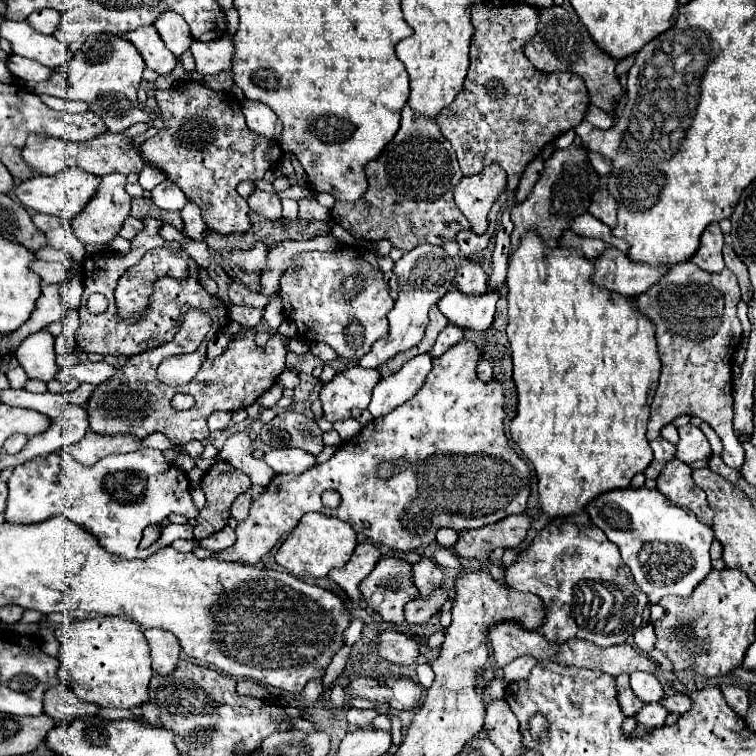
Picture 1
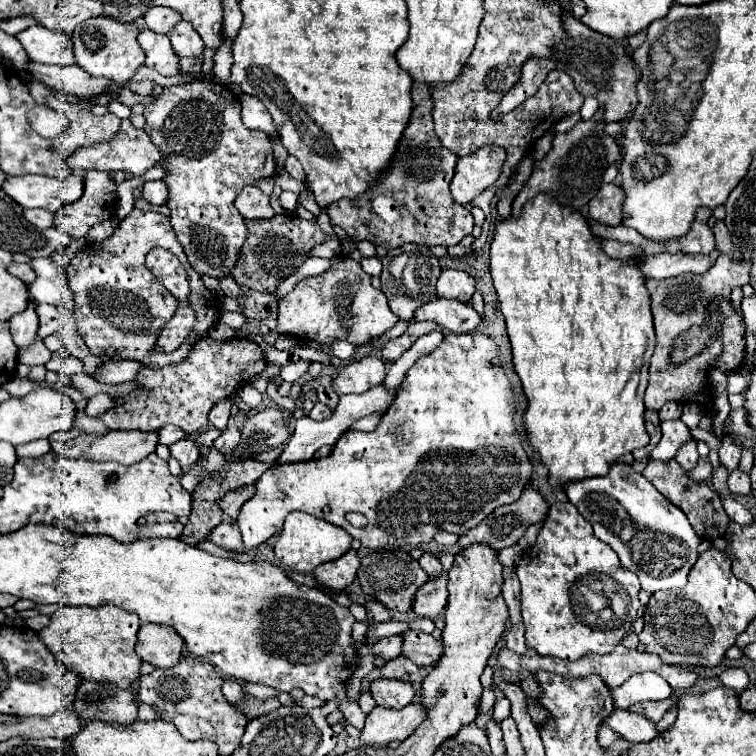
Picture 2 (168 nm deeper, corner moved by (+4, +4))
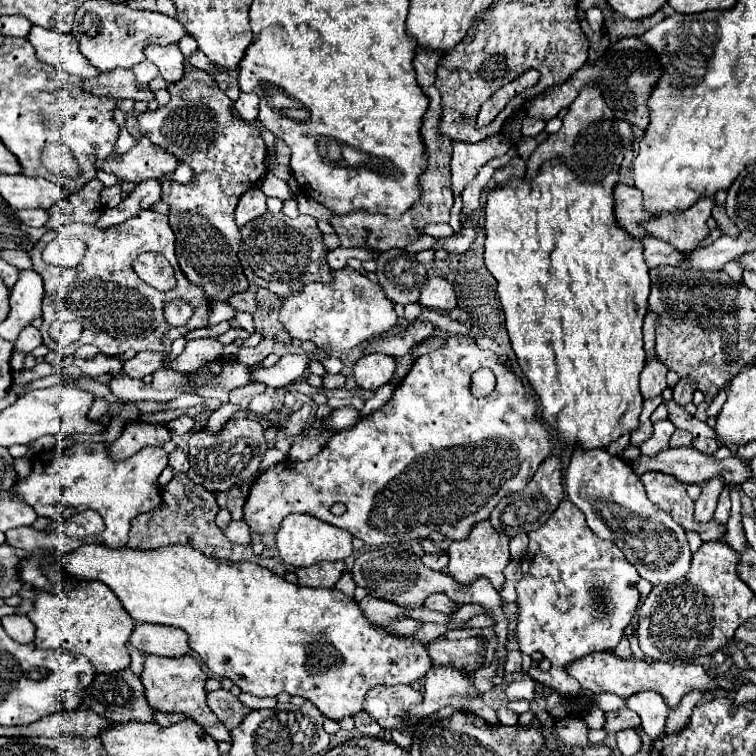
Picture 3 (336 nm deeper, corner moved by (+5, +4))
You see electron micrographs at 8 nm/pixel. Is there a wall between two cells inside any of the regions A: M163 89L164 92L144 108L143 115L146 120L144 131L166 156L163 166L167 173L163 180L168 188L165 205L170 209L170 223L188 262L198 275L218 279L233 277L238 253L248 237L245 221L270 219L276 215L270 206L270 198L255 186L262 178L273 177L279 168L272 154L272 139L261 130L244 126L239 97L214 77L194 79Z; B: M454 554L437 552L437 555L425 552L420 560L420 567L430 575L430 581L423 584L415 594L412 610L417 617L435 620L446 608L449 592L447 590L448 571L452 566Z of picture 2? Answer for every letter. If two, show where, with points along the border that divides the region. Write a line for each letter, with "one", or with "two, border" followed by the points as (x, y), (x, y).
A: two, border (254, 185), (246, 185), (233, 201), (235, 209), (244, 221)
B: two, border (437, 555), (442, 572), (431, 579)

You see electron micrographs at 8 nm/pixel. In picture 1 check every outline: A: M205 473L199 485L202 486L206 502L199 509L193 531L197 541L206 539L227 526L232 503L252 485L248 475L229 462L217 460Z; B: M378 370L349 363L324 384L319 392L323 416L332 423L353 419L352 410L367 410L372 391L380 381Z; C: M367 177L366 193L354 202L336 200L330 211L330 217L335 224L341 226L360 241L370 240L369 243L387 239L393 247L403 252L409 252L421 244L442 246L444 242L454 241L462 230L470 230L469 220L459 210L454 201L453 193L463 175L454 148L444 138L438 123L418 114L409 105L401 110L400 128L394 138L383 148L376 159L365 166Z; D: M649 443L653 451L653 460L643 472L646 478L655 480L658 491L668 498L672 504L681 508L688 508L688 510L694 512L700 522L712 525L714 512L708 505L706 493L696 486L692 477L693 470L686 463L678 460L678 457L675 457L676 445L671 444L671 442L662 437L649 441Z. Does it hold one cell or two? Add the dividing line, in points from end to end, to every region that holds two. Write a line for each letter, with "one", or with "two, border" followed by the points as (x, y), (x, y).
A: one
B: one
C: one
D: two, border (675, 457), (663, 466), (655, 480)

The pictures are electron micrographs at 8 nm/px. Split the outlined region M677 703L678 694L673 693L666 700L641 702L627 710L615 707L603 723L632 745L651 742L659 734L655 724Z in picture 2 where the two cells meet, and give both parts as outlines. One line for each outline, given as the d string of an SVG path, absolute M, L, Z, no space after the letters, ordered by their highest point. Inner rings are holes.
M673 693L666 700L661 700L658 702L645 701L638 703L629 708L629 711L636 714L641 714L655 725L662 720L662 717L666 714L666 711L668 711L671 706L677 705L677 703L678 694Z
M615 707L612 713L603 720L603 723L610 726L632 745L651 742L659 734L659 730L650 720L629 709L622 710Z

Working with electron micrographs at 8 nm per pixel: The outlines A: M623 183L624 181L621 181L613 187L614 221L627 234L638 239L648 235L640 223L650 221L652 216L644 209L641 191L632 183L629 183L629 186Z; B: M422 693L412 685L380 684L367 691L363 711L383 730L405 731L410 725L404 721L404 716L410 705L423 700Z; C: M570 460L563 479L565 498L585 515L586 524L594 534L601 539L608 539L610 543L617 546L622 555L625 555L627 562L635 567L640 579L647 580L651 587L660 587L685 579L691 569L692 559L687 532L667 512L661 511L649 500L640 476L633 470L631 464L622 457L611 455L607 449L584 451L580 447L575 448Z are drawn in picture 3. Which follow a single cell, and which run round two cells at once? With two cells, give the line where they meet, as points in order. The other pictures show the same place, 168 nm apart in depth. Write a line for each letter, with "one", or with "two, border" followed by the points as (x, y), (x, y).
A: one
B: one
C: one

